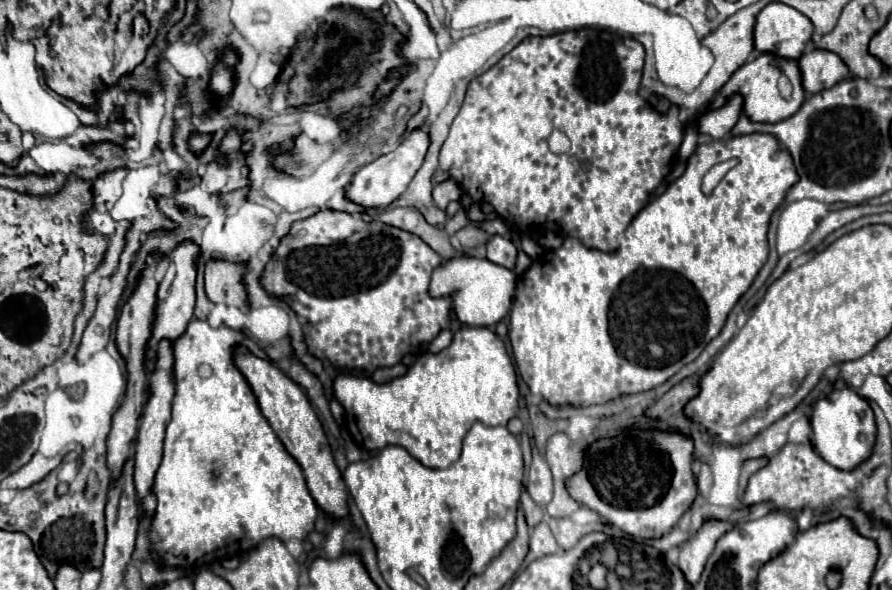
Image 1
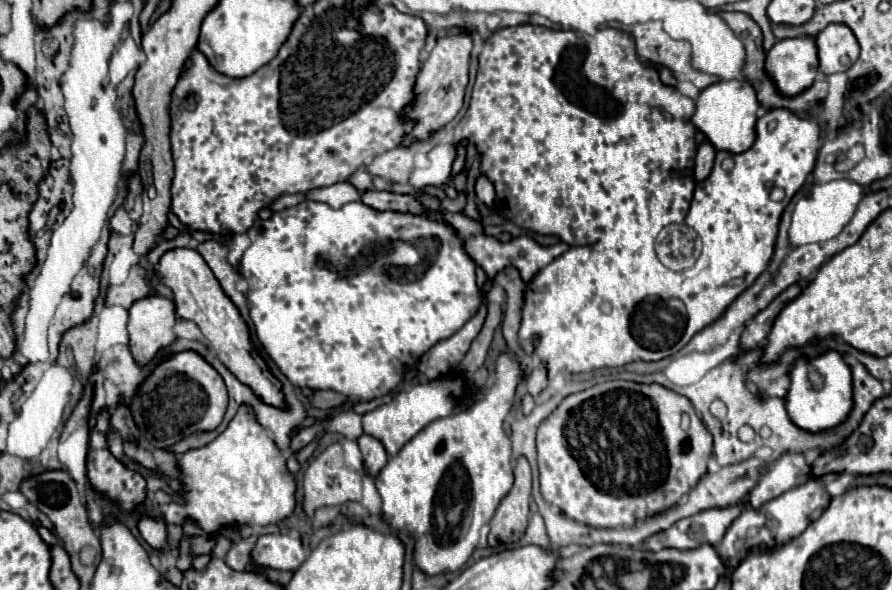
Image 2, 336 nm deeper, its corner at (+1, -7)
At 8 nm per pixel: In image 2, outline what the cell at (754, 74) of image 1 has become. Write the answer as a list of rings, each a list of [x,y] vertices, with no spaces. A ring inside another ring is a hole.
[[[814,35],[776,41],[766,55],[766,71],[784,95],[798,95],[818,77],[818,49]]]

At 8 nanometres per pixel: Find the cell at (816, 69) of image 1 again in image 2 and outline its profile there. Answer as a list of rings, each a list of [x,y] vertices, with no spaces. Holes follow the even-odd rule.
[[[830,23],[824,31],[818,33],[816,43],[818,43],[818,59],[822,73],[846,71],[848,65],[844,65],[844,59],[848,57],[852,65],[860,53],[852,29],[844,23]]]

